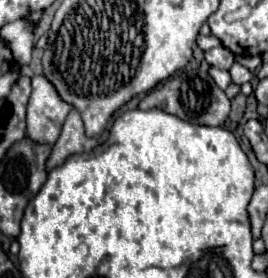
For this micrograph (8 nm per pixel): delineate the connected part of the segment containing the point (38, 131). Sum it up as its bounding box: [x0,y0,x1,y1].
[26,76,72,144]

